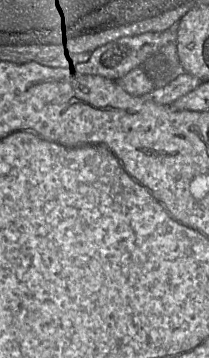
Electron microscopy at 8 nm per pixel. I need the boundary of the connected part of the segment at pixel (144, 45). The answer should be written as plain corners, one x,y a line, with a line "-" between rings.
173,25
165,31
148,32
117,39
97,48
87,61
69,69
84,74
98,75
110,80
118,80
131,70
141,67
148,58
170,42
177,43
177,27
173,27

